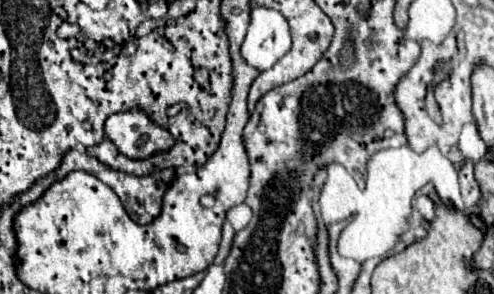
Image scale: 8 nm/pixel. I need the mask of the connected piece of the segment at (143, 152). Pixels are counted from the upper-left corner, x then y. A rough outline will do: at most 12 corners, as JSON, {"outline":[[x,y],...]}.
{"outline":[[142,110],[112,114],[106,136],[130,158],[172,146]]}

